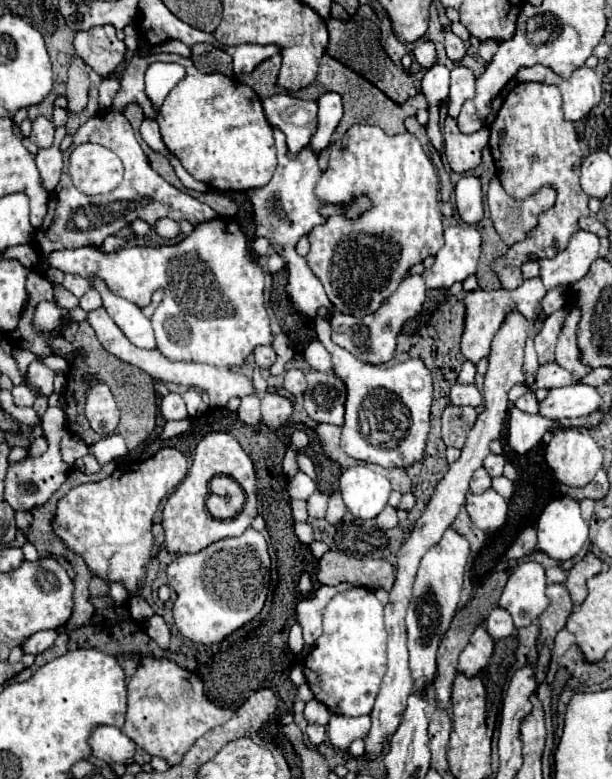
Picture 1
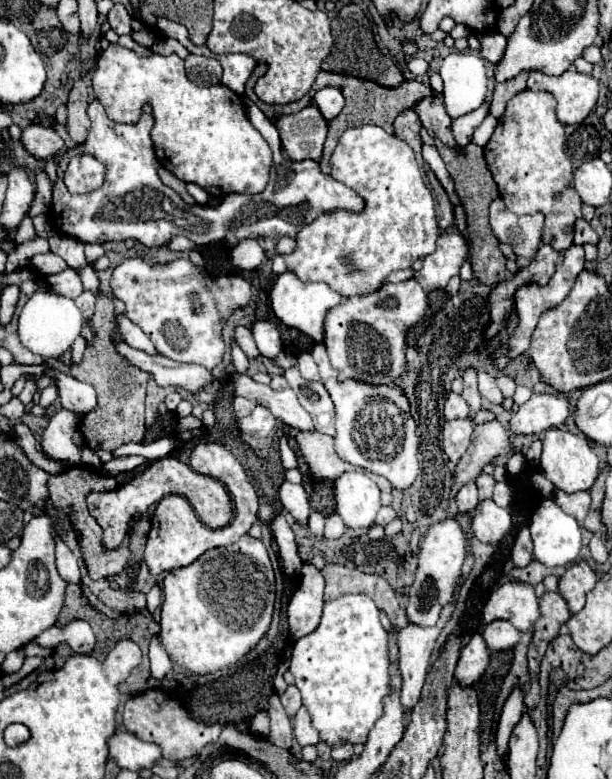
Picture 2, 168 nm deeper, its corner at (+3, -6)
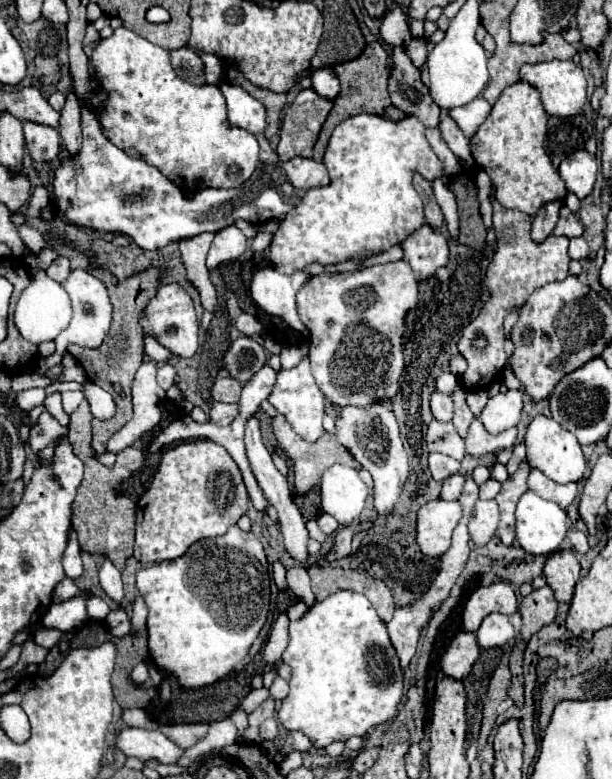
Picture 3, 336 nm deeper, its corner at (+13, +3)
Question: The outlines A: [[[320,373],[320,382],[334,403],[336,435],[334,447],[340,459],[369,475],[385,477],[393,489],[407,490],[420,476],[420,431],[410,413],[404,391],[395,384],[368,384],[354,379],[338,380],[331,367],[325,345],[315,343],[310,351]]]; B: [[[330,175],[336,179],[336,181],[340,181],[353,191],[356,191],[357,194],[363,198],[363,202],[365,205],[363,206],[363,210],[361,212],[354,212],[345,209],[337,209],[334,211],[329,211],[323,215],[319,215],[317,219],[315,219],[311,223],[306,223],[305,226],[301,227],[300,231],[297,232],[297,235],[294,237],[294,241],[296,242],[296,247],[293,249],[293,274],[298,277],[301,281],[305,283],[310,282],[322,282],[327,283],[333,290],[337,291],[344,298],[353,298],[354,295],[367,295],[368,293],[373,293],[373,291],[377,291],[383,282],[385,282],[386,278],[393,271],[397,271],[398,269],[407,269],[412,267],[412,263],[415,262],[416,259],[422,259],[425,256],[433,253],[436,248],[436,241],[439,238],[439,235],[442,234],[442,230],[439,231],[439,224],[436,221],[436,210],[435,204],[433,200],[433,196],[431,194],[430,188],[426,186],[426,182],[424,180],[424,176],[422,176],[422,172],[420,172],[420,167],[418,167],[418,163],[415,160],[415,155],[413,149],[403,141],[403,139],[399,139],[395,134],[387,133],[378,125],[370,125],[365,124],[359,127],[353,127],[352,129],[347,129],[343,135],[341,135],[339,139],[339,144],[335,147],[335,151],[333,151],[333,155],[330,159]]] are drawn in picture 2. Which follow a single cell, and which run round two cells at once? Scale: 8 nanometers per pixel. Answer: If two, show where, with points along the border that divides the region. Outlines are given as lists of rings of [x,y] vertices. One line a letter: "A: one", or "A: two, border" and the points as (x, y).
A: one
B: one

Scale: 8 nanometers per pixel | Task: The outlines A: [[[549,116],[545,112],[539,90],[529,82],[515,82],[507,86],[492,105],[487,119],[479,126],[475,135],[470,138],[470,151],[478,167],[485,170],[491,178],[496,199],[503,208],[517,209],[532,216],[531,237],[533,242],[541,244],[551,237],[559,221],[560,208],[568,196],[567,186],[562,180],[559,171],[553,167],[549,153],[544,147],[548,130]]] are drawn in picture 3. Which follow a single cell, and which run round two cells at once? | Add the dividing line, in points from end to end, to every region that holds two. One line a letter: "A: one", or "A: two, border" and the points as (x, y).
A: two, border (562, 202), (558, 200), (548, 202), (536, 213), (534, 218)

